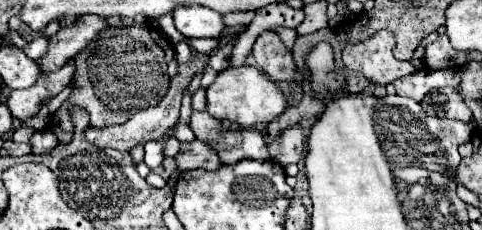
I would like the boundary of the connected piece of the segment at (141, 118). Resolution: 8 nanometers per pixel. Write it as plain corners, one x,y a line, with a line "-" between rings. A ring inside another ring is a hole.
195,53
189,61
189,65
179,65
179,71
177,75
173,77
171,85
169,85
169,93
161,99
159,105
155,107
149,107
149,109
141,109
137,111
127,123
123,125
111,125
111,127
101,127
101,129
87,129
85,131
85,137
87,141
91,141
93,145
105,149
105,147
111,147
111,149
119,149
119,151
129,151
131,147
135,145
145,145
147,141
155,141
155,139
161,139
169,129
175,127
177,119
179,119
179,109
181,109
181,99
183,99
183,91
189,87
191,79
197,75
197,73
203,73
209,65
209,55
205,53

